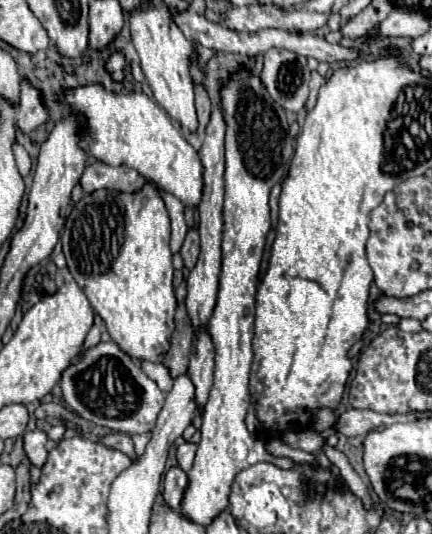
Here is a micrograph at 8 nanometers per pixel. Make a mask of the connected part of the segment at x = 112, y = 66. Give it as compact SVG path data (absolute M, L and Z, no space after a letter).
M114 52L112 58L108 60L106 68L108 68L108 72L112 74L114 80L122 80L122 78L124 78L124 72L126 72L126 68L128 68L128 62L126 62L126 58L124 58L122 52Z

